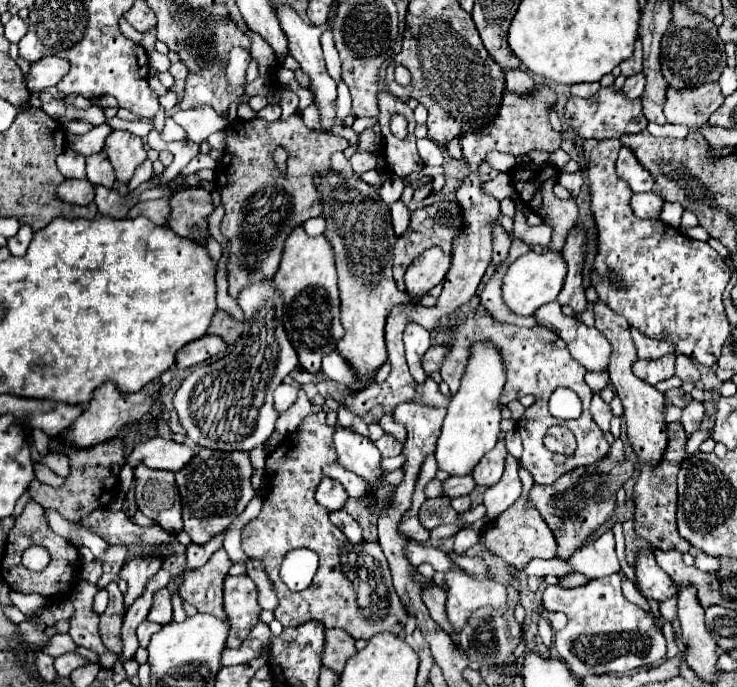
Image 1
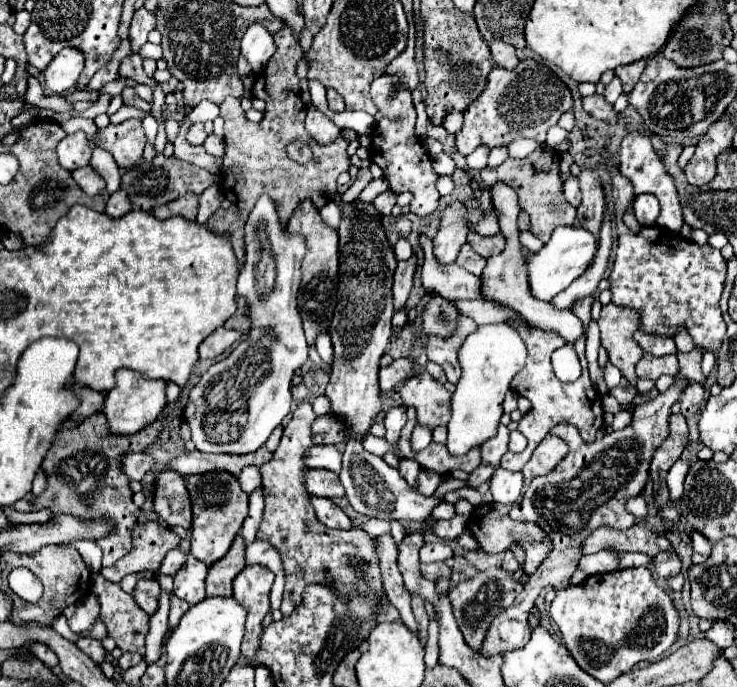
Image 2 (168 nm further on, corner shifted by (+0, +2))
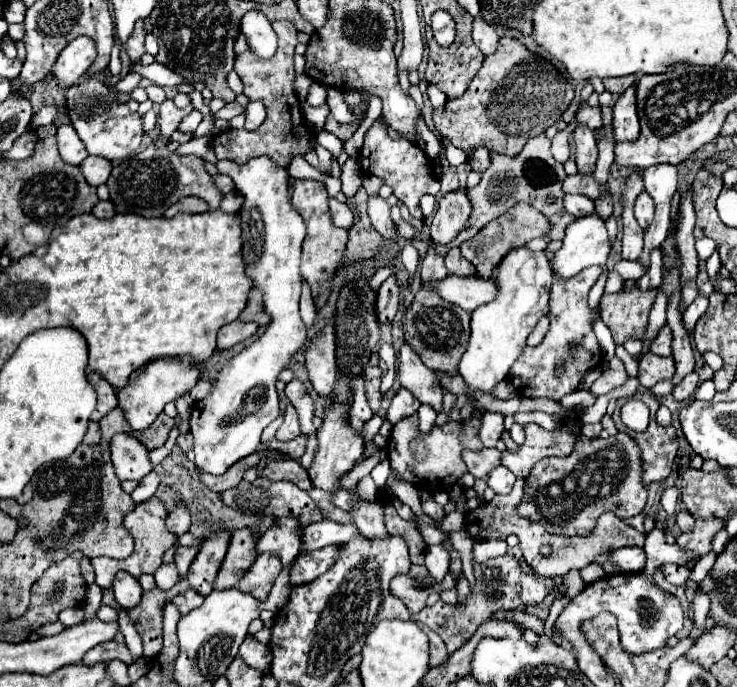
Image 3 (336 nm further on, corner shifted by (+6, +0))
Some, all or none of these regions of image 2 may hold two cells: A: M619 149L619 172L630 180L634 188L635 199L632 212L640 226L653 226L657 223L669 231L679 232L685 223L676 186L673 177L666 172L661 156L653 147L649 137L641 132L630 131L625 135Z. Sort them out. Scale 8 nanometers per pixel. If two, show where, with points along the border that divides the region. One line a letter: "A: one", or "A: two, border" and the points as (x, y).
A: two, border (635, 195), (641, 192), (650, 192), (655, 196), (659, 206), (656, 222)

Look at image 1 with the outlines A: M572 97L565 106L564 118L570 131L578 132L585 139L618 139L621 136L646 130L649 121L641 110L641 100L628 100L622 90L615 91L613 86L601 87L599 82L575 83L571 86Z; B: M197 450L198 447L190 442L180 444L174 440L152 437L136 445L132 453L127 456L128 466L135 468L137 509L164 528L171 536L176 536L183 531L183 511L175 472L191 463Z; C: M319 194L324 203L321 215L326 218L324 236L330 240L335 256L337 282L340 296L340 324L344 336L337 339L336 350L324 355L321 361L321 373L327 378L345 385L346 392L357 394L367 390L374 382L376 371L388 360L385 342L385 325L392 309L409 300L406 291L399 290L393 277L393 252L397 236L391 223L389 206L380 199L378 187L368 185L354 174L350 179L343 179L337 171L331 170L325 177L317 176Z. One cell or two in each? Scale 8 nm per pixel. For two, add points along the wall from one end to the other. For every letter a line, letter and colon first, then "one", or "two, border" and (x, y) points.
A: two, border (601, 88), (588, 97), (572, 96)
B: two, border (134, 467), (144, 465), (150, 468), (172, 470), (174, 472)
C: two, border (336, 352), (345, 360), (355, 376), (355, 380), (345, 386)

